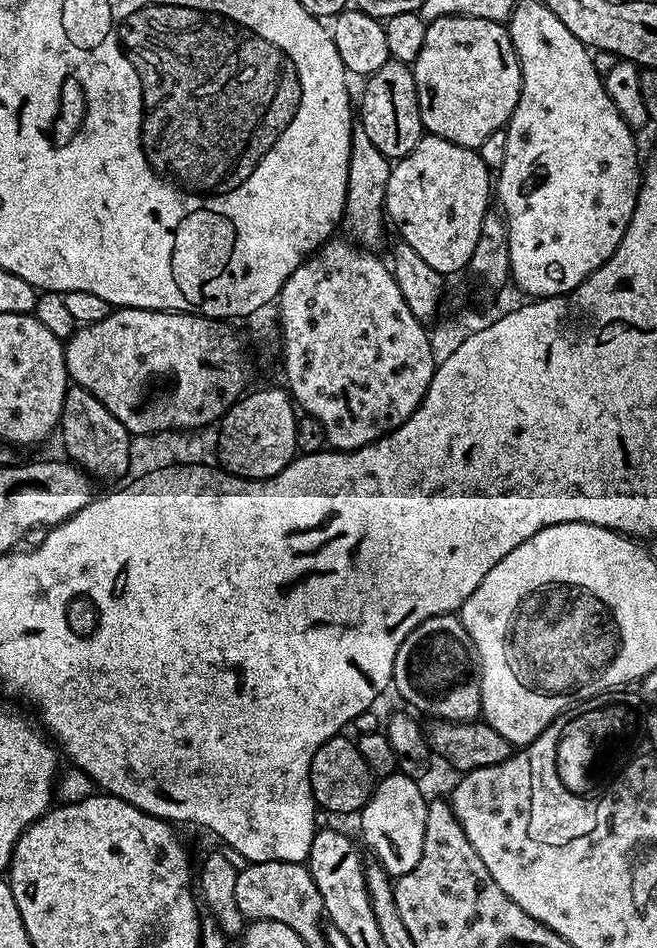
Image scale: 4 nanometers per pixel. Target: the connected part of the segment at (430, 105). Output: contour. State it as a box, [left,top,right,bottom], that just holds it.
[411,16,520,149]

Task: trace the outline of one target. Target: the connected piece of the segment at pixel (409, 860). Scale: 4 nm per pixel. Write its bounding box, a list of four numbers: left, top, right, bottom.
[358,771,428,878]

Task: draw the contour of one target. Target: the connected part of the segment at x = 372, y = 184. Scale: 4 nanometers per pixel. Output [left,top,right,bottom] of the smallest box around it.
[342,126,392,250]

